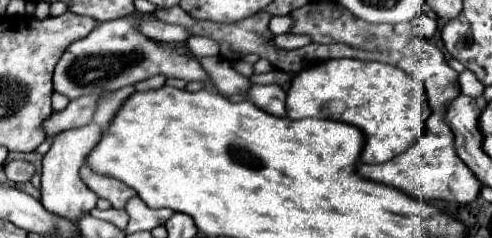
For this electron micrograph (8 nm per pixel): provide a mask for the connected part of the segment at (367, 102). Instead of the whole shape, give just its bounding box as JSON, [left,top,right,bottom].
[288,59,432,163]

